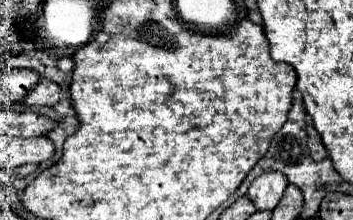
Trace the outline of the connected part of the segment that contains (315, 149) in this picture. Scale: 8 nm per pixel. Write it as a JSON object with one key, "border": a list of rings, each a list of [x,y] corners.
{"border":[[[307,119],[307,135],[309,135],[309,139],[307,139],[307,145],[309,145],[311,159],[313,159],[313,161],[323,161],[323,159],[327,157],[327,151],[325,151],[323,143],[321,143],[321,137],[319,137],[319,133],[315,131],[315,127],[311,125],[311,121],[309,121],[309,119]]]}

